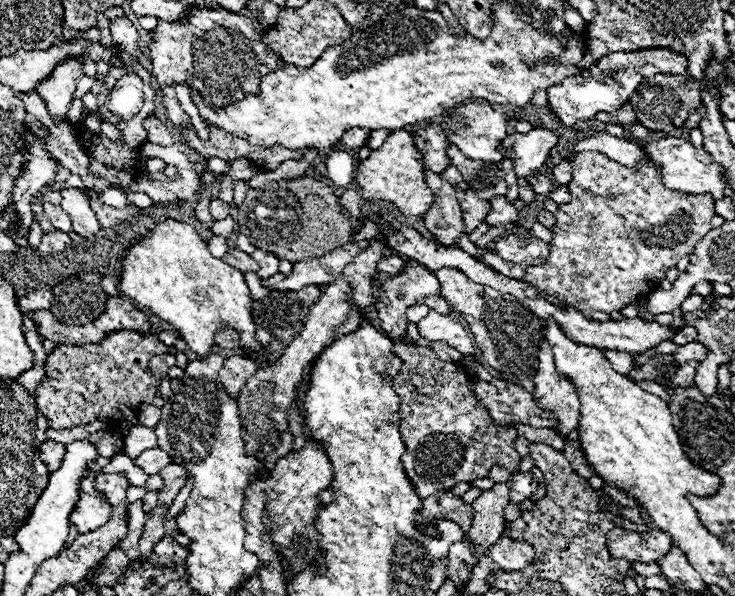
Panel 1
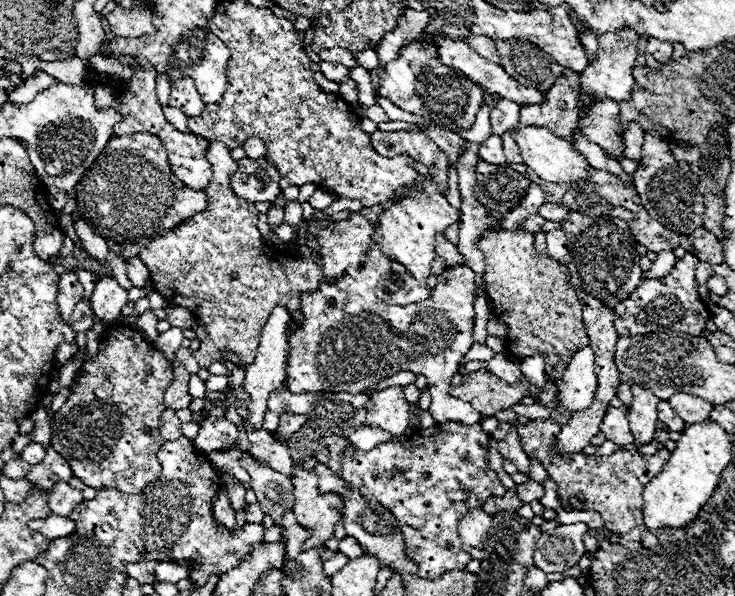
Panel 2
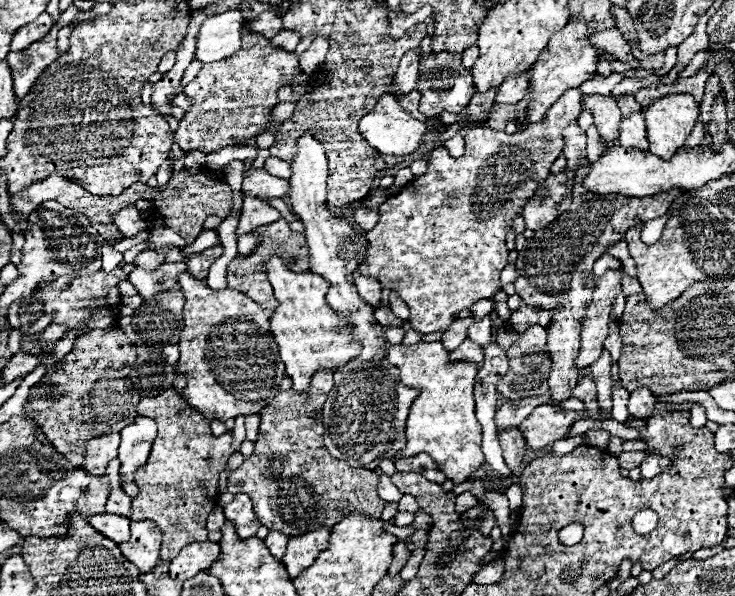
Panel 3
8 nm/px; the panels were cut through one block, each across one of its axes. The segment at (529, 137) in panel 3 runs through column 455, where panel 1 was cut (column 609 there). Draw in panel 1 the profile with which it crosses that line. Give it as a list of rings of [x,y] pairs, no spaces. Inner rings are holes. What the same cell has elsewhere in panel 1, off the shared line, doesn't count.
[[[584,150],[584,152],[578,152],[578,154],[572,158],[570,164],[572,164],[572,180],[570,180],[570,184],[568,184],[568,192],[570,192],[572,198],[570,198],[568,204],[558,206],[558,210],[554,212],[554,216],[556,216],[556,226],[552,228],[550,256],[548,256],[548,260],[546,260],[544,264],[540,264],[540,266],[526,266],[526,276],[524,276],[524,280],[530,282],[530,284],[536,286],[536,288],[548,292],[548,294],[560,296],[568,306],[576,308],[576,310],[578,310],[580,314],[584,314],[586,318],[590,318],[590,320],[594,320],[594,322],[608,322],[608,320],[610,320],[610,314],[612,314],[614,310],[622,310],[624,306],[634,304],[642,294],[650,294],[650,292],[657,289],[658,283],[664,278],[664,274],[666,274],[666,270],[668,270],[670,266],[676,266],[676,264],[680,262],[680,258],[690,256],[690,254],[694,252],[696,242],[700,242],[700,240],[708,234],[708,230],[712,228],[712,226],[710,226],[710,220],[712,220],[712,216],[716,214],[716,212],[714,212],[714,198],[712,198],[712,194],[684,194],[684,192],[674,192],[674,190],[664,188],[660,176],[658,176],[658,168],[650,162],[650,158],[646,158],[646,162],[644,162],[642,166],[638,166],[638,168],[626,168],[626,166],[622,166],[620,162],[610,160],[610,158],[608,158],[606,154],[602,154],[602,152]]]

